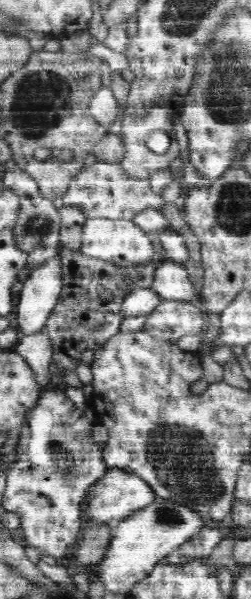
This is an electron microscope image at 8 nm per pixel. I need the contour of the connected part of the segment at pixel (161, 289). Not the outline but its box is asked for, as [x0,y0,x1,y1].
[151,258,197,301]

